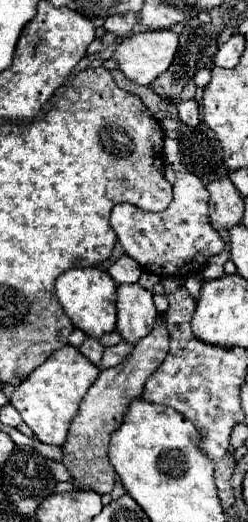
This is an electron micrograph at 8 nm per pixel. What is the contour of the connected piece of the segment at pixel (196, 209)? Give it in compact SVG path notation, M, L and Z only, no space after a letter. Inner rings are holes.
M171 137L165 139L165 161L171 163L171 167L177 173L177 181L173 183L173 201L171 205L161 211L161 213L153 213L153 211L141 211L137 205L131 203L119 203L113 207L111 211L111 227L119 237L119 243L123 245L125 253L129 257L133 257L137 263L141 263L141 267L157 277L187 277L191 273L201 273L203 267L207 265L209 257L219 255L225 249L223 239L219 237L219 233L213 229L213 225L209 223L209 191L205 189L205 185L201 183L201 179L193 173L189 173L185 169L185 165L181 163L181 155L179 155L179 143Z

